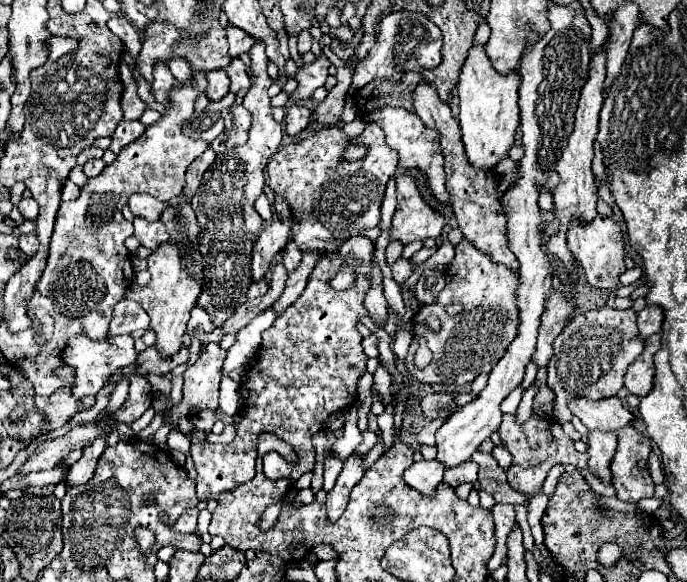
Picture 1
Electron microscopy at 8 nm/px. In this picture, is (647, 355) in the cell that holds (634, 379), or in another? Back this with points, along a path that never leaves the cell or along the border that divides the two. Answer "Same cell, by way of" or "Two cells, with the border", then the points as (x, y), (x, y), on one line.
Same cell, by way of (646, 366)

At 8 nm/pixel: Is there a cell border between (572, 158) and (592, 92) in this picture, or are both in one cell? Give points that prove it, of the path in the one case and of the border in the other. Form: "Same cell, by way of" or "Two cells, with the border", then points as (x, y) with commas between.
Same cell, by way of (585, 128)

